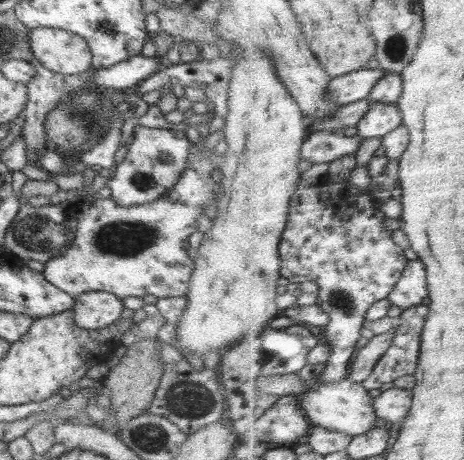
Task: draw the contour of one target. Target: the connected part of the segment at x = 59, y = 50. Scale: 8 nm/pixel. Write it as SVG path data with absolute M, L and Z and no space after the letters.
M44 26L31 29L30 46L36 60L56 75L71 76L91 68L89 44L73 32Z

